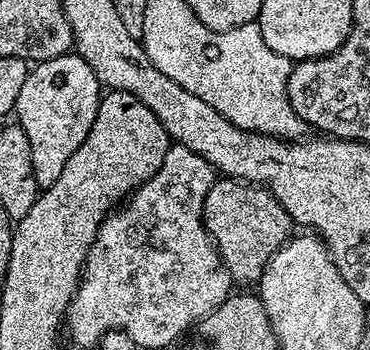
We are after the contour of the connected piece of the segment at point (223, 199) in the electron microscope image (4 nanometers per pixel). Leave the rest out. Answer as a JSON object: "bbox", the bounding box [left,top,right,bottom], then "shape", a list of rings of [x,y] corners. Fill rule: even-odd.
{"bbox":[204,179,294,287],"shape":[[[217,179],[210,187],[204,204],[204,226],[212,237],[233,282],[248,287],[259,282],[272,257],[294,233],[288,212],[267,188],[235,179]]]}

